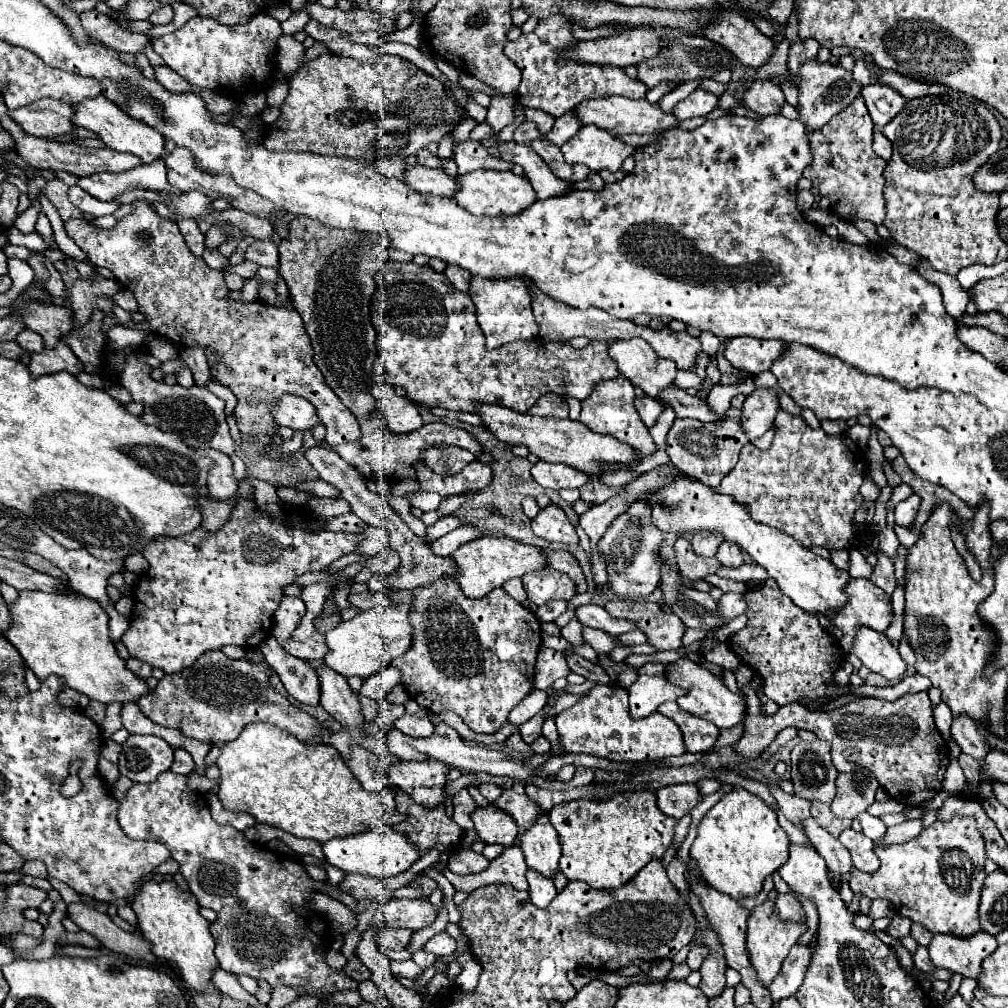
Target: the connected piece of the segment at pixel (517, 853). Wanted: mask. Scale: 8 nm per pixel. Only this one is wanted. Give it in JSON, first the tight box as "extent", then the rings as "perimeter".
{"extent":[431,845,527,891],"perimeter":[[[513,845],[511,849],[505,849],[499,857],[489,861],[489,867],[477,875],[465,875],[465,877],[457,877],[455,873],[451,873],[448,868],[438,865],[433,865],[431,868],[443,873],[453,887],[459,891],[473,891],[477,887],[483,885],[511,885],[515,889],[527,889],[527,879],[525,879],[525,861],[523,861],[523,853],[517,845]]]}

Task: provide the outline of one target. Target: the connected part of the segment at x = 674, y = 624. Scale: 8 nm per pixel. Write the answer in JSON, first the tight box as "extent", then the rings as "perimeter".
{"extent":[605,601,687,651],"perimeter":[[[609,601],[605,609],[613,617],[635,621],[639,629],[649,637],[649,643],[659,651],[677,649],[687,629],[683,621],[675,617],[675,613],[665,613],[659,603],[651,601],[631,601],[631,605],[623,605],[623,601]]]}

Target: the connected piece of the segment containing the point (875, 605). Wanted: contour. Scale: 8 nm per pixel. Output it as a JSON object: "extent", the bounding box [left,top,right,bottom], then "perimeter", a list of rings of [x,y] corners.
{"extent":[829,579,891,651],"perimeter":[[[849,579],[845,585],[847,605],[829,611],[829,621],[843,633],[839,645],[851,651],[851,641],[855,629],[871,627],[875,631],[885,631],[891,623],[891,599],[883,589],[873,585],[869,579]]]}

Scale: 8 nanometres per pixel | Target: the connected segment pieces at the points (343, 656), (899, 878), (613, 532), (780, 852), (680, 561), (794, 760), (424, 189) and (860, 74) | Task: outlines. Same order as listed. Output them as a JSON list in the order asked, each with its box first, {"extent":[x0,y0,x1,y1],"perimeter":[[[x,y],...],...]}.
[{"extent":[325,605,411,677],"perimeter":[[[395,605],[395,607],[373,607],[369,611],[359,613],[349,621],[341,621],[335,629],[325,633],[325,643],[329,653],[325,655],[325,663],[341,673],[343,677],[369,677],[381,671],[387,663],[395,657],[405,653],[411,645],[411,625],[407,621],[409,605]]]},{"extent":[851,817,985,935],"perimeter":[[[953,817],[951,821],[935,821],[931,827],[925,827],[915,839],[897,845],[875,845],[875,855],[881,861],[881,867],[875,873],[863,873],[859,869],[851,869],[851,891],[863,893],[869,899],[883,897],[891,901],[895,911],[903,917],[909,917],[913,923],[921,923],[931,933],[955,933],[969,935],[981,929],[977,905],[979,905],[979,889],[985,881],[985,843],[981,833],[975,827],[973,817]]]},{"extent":[597,499,661,599],"perimeter":[[[639,499],[631,505],[629,511],[619,515],[609,531],[597,543],[599,555],[607,567],[609,589],[621,599],[641,599],[651,595],[659,585],[659,563],[657,553],[661,551],[661,531],[651,525],[651,509],[645,501]]]},{"extent":[691,787,789,899],"perimeter":[[[733,787],[713,805],[697,825],[691,859],[697,861],[701,877],[733,899],[757,895],[767,875],[777,871],[789,857],[789,837],[779,827],[773,809],[743,787]]]},{"extent":[673,537,719,579],"perimeter":[[[679,537],[673,545],[675,549],[675,557],[677,557],[677,567],[681,571],[683,577],[687,579],[703,579],[705,575],[711,575],[719,569],[719,561],[715,557],[711,559],[705,559],[705,557],[699,557],[693,547],[691,547],[691,541],[687,537]]]},{"extent":[791,739,837,803],"perimeter":[[[819,739],[813,743],[801,741],[799,745],[795,745],[795,749],[791,751],[791,783],[793,783],[795,795],[809,799],[809,801],[831,803],[837,795],[835,779],[837,779],[837,769],[831,763],[829,749],[827,749],[825,741],[819,741]]]},{"extent":[405,163,457,197],"perimeter":[[[419,163],[405,169],[405,183],[427,197],[433,195],[449,197],[457,189],[455,177],[445,175],[441,169],[427,169],[425,165]]]},{"extent":[852,57,871,87],"perimeter":[[[863,57],[856,61],[852,73],[853,80],[860,84],[861,87],[864,87],[871,83],[871,74],[865,65]]]}]

